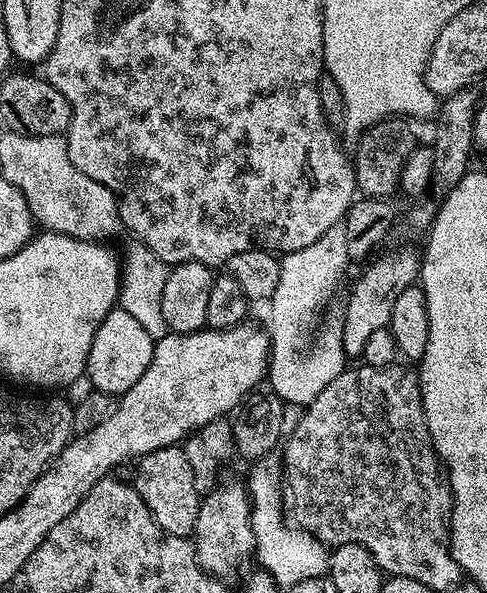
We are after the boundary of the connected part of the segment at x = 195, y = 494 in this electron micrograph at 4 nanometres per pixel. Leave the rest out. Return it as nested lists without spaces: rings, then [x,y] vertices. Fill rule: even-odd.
[[[173,446],[154,450],[139,457],[134,467],[136,467],[134,486],[142,502],[146,502],[158,526],[162,526],[162,530],[175,536],[191,537],[196,531],[202,494],[194,486],[194,470],[190,470],[190,458],[186,458],[183,447]]]

